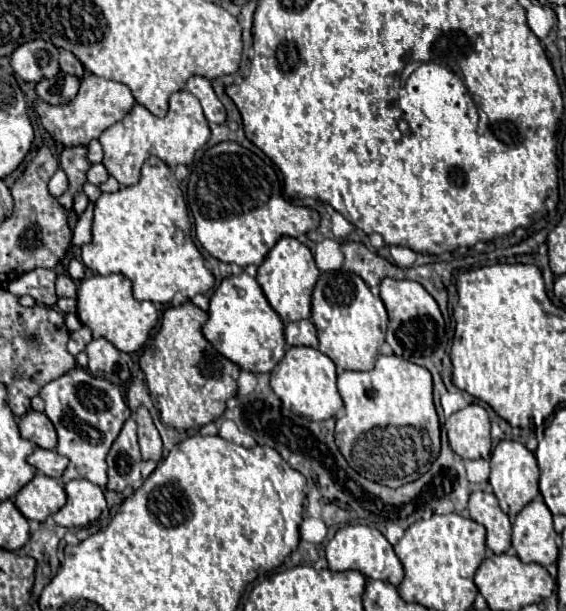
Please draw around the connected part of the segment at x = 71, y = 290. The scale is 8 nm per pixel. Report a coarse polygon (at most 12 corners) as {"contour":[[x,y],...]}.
{"contour":[[59,274],[55,288],[59,298],[75,298],[77,284],[69,274]]}

